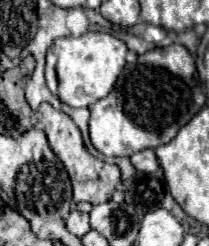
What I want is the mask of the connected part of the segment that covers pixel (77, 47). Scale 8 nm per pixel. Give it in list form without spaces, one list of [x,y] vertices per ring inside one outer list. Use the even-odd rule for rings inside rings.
[[[86,32],[78,38],[66,36],[52,42],[46,54],[48,90],[72,108],[88,108],[110,94],[118,74],[126,64],[126,44],[106,32]]]

